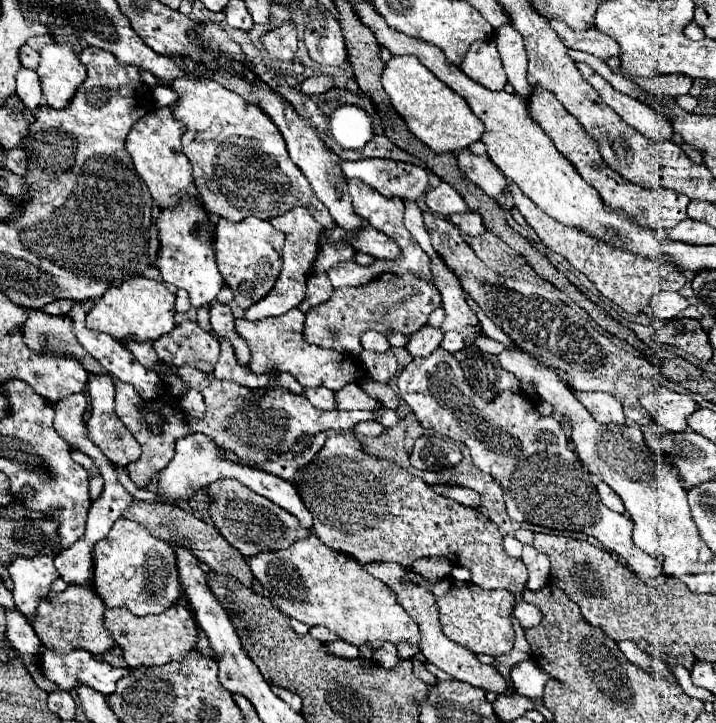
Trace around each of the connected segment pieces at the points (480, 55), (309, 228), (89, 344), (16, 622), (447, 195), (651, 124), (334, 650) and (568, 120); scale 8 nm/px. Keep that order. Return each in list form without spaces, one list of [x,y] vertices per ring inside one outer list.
[[[491,41],[473,43],[465,55],[465,61],[461,63],[461,71],[491,91],[503,91],[507,83],[501,57]]]
[[[297,207],[291,209],[289,213],[283,213],[279,217],[271,219],[271,225],[279,231],[285,233],[285,245],[283,245],[283,267],[281,267],[281,277],[277,279],[275,287],[255,305],[251,305],[249,309],[245,309],[245,319],[247,321],[259,321],[265,317],[277,317],[287,313],[289,309],[297,307],[303,297],[305,297],[305,283],[309,279],[309,265],[313,263],[313,257],[317,253],[317,239],[321,233],[321,225],[317,225],[317,221],[313,219],[313,215],[309,213],[309,209],[305,207]]]
[[[75,301],[75,303],[73,303],[73,309],[69,311],[69,319],[73,321],[73,333],[75,333],[75,337],[77,337],[79,343],[87,349],[87,353],[91,353],[115,379],[125,381],[125,383],[131,383],[131,385],[137,389],[137,393],[141,393],[145,399],[151,401],[155,395],[159,397],[159,389],[161,389],[161,379],[159,379],[159,375],[157,375],[155,371],[143,367],[143,365],[135,359],[135,355],[133,355],[121,341],[117,341],[117,339],[113,339],[111,335],[101,333],[101,331],[97,331],[97,329],[89,329],[89,327],[85,325],[85,317],[87,317],[87,311],[83,309],[83,305],[81,305],[79,301]]]
[[[5,609],[7,613],[7,639],[13,643],[13,647],[17,649],[19,657],[23,659],[25,667],[29,669],[29,673],[33,675],[35,683],[45,689],[45,691],[53,691],[53,689],[59,689],[55,683],[51,683],[49,679],[41,677],[39,671],[37,671],[37,665],[35,665],[35,657],[41,649],[41,641],[37,637],[37,633],[33,631],[31,623],[25,619],[25,615],[19,611],[19,609]]]
[[[439,183],[437,187],[431,187],[427,191],[427,207],[439,215],[453,215],[453,213],[465,213],[469,207],[461,199],[461,195],[449,187],[447,183]]]
[[[577,65],[577,67],[581,71],[581,75],[583,75],[583,79],[593,85],[593,89],[601,95],[601,99],[613,111],[617,111],[617,115],[627,125],[637,129],[647,139],[655,139],[655,141],[661,141],[661,139],[671,141],[671,139],[675,139],[673,127],[671,127],[671,123],[669,123],[669,119],[665,115],[655,113],[653,107],[645,105],[643,101],[635,101],[633,97],[627,97],[627,95],[619,93],[603,77],[595,75],[595,71],[591,67],[587,67],[587,65]]]
[[[331,641],[326,643],[326,646],[335,657],[341,657],[341,659],[355,659],[359,657],[359,649],[357,647],[351,647],[345,641]]]
[[[533,89],[533,97],[529,97],[529,115],[533,117],[533,121],[537,121],[545,129],[545,133],[553,139],[555,147],[577,167],[581,177],[599,191],[601,199],[609,207],[629,211],[629,215],[633,219],[637,219],[641,225],[647,225],[653,229],[671,229],[677,223],[681,223],[683,219],[687,219],[689,197],[683,197],[669,189],[643,189],[643,187],[631,185],[629,181],[621,179],[621,175],[617,171],[613,171],[609,165],[605,165],[605,161],[601,159],[601,155],[597,151],[595,141],[585,133],[581,123],[569,111],[565,111],[563,105],[557,101],[557,97],[553,97],[553,93],[549,93],[547,89]]]

